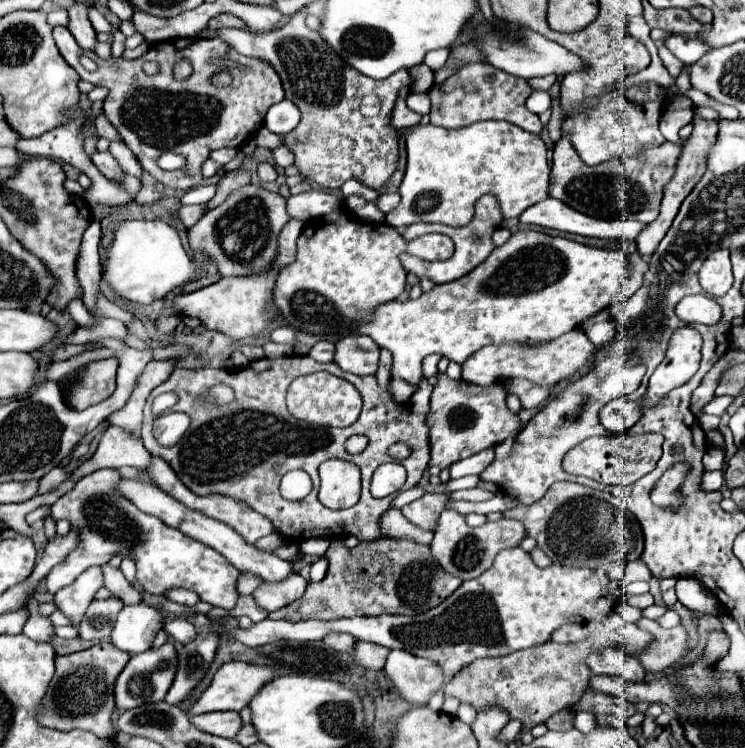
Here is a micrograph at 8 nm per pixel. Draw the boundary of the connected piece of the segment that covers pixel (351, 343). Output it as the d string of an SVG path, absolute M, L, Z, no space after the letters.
M346 335L337 341L335 363L355 375L375 375L379 345L366 335Z

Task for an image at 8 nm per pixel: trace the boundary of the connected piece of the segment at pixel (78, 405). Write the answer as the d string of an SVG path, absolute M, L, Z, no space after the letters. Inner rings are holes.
M103 359L103 361L93 361L85 365L81 369L83 379L75 381L65 395L67 403L73 409L83 411L95 403L105 401L115 391L117 367L119 367L117 359Z

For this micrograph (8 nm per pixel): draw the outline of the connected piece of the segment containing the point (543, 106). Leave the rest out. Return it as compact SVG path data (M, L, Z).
M535 91L535 95L531 95L527 99L527 109L535 115L545 113L549 107L551 107L551 97L547 91Z

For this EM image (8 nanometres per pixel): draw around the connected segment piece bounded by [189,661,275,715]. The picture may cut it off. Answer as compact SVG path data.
M229 661L219 667L211 685L203 691L201 699L191 707L189 713L199 715L199 713L209 713L209 711L241 711L243 707L249 705L249 699L253 699L253 695L257 695L257 691L265 683L269 683L273 677L275 677L273 667L253 665L253 663L243 663L243 661Z

